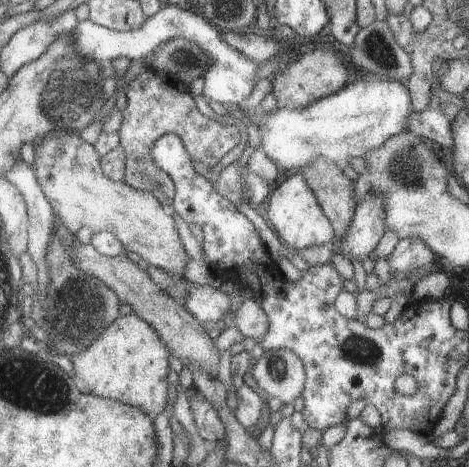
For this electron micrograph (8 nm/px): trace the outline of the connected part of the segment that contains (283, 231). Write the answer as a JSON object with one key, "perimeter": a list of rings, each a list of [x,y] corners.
{"perimeter":[[[300,173],[282,176],[275,188],[270,189],[269,195],[270,200],[266,207],[268,220],[282,243],[300,251],[314,245],[332,242],[332,226]]]}

